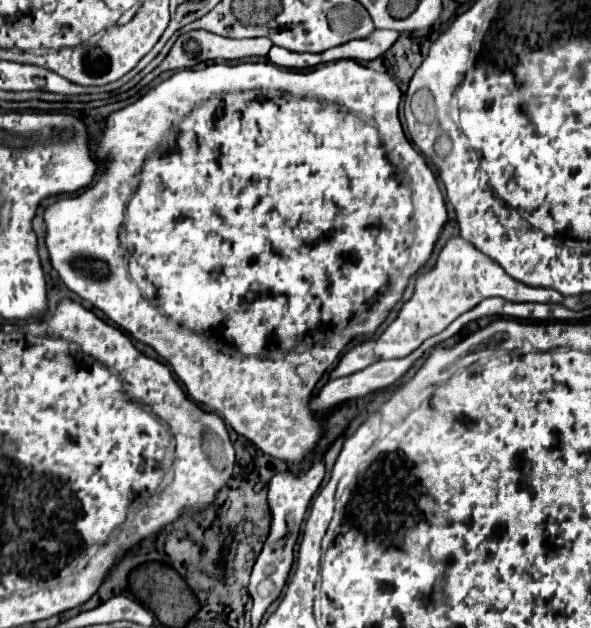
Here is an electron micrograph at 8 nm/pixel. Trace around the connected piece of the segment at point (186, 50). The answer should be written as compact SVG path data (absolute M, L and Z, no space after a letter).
M194 29L194 31L188 31L188 33L182 33L176 43L172 45L170 53L166 55L166 59L152 71L148 73L138 85L136 89L142 89L144 85L148 85L154 77L158 77L162 71L168 71L168 69L184 69L184 67L192 67L192 65L198 65L202 61L212 61L212 59L226 59L226 61L234 61L234 59L244 59L244 57L264 57L268 55L272 47L272 41L270 39L226 39L226 37L220 37L220 35L214 35L210 31L202 31L202 29Z

